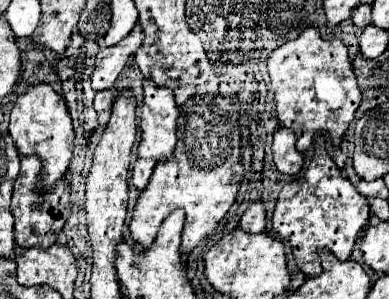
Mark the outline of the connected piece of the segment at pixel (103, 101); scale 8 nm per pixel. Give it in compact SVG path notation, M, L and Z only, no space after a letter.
M111 90L97 92L97 94L95 94L95 102L93 102L93 106L95 106L97 112L105 112L105 110L111 110L113 100L115 100L115 96L113 96Z

